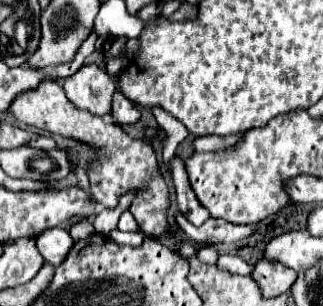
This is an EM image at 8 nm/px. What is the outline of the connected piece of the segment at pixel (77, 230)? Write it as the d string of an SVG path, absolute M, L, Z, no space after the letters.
M87 220L77 222L77 224L71 226L71 230L69 230L69 234L71 234L73 240L83 240L83 238L91 236L91 232L95 232L95 228L93 228L93 224L87 222Z

